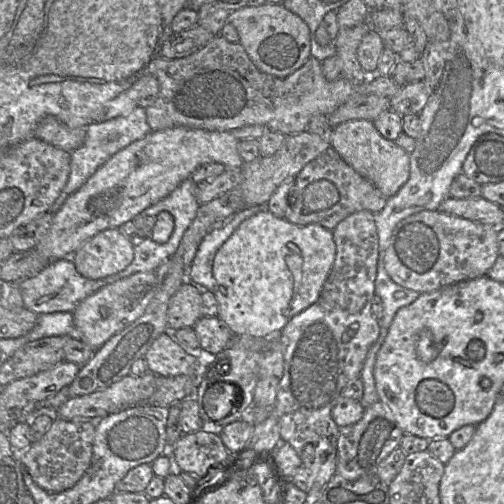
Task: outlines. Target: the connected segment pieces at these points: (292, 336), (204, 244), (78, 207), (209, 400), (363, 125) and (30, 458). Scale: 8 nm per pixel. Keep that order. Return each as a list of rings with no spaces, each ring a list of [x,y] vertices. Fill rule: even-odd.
[[[367,210],[353,213],[342,220],[332,230],[332,233],[333,240],[336,245],[336,257],[318,300],[304,311],[295,315],[279,333],[279,339],[284,345],[284,370],[278,386],[274,413],[278,420],[280,437],[282,441],[289,443],[295,449],[302,461],[302,465],[309,469],[310,473],[313,476],[313,484],[312,488],[310,489],[310,497],[317,496],[336,473],[337,446],[340,432],[339,426],[332,418],[332,409],[336,404],[338,398],[342,395],[342,390],[347,385],[347,383],[355,378],[361,378],[361,371],[367,352],[380,334],[379,322],[374,318],[371,310],[372,299],[375,294],[375,279],[377,274],[378,261],[378,233],[375,225],[374,214]]]
[[[264,205],[243,209],[229,218],[222,228],[212,229],[203,238],[194,260],[187,270],[187,280],[200,288],[201,293],[206,290],[211,292],[214,290],[213,262],[218,250],[242,222],[264,209],[267,209]]]
[[[174,127],[150,132],[111,156],[53,214],[48,232],[33,251],[49,263],[71,257],[97,233],[119,228],[145,209],[167,197],[203,164],[221,163],[227,169],[242,169],[239,140],[231,131],[207,131]]]
[[[217,382],[207,388],[202,399],[203,413],[200,413],[201,418],[208,413],[211,421],[218,421],[230,414],[235,406],[235,389],[238,386],[234,383]]]
[[[351,120],[333,128],[331,147],[357,173],[371,182],[386,197],[395,195],[410,174],[410,154],[395,141],[385,139],[370,120]]]
[[[54,416],[47,432],[22,451],[15,452],[21,466],[25,466],[33,481],[50,493],[72,488],[88,469],[93,455],[96,421],[89,418],[65,419]]]

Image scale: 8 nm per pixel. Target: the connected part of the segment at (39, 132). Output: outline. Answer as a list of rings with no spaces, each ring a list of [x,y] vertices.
[[[52,115],[44,116],[34,131],[34,138],[69,153],[83,144],[85,136],[85,127],[70,128]]]

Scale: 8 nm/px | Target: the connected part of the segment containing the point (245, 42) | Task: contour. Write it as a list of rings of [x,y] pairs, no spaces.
[[[265,2],[256,7],[247,5],[230,12],[228,22],[237,30],[239,43],[261,72],[284,78],[299,69],[311,57],[310,31],[307,24],[282,4]]]

